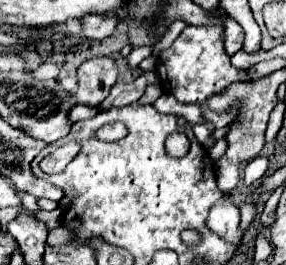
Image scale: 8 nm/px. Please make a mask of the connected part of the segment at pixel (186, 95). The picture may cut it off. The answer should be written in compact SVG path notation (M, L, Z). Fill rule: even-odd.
M207 25L207 27L185 27L177 41L167 51L163 51L157 59L157 73L165 93L171 93L177 101L187 105L199 105L205 121L211 121L213 127L225 127L237 115L237 107L227 109L225 113L215 113L205 107L209 95L225 89L233 81L249 79L245 71L235 69L229 63L229 55L223 49L223 35L221 25ZM175 45L175 47L173 47Z

